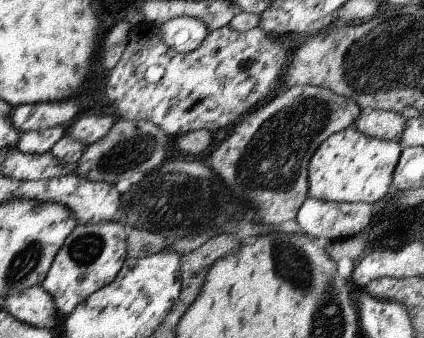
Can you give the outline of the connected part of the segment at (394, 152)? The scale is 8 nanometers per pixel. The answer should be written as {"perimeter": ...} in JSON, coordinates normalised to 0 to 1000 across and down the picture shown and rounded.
{"perimeter":[[[833,370],[778,399],[731,467],[726,583],[762,595],[884,601],[917,571],[948,435],[936,414],[856,399]]]}

